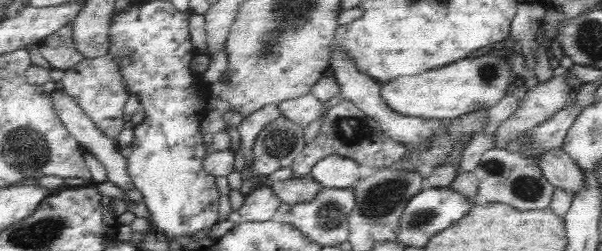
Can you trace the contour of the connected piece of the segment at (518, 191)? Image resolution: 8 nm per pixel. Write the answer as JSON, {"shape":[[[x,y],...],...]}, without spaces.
{"shape":[[[500,148],[486,150],[472,173],[479,183],[476,204],[505,203],[521,211],[550,207],[555,187],[545,178],[537,162],[522,156],[520,152]]]}

